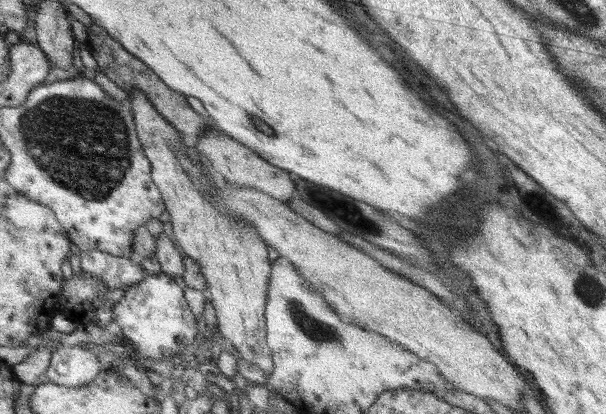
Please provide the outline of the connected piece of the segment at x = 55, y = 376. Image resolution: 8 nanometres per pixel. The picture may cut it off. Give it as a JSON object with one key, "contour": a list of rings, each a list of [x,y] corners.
{"contour":[[[67,342],[54,351],[45,375],[52,383],[80,387],[98,375],[100,366],[100,358],[91,351]]]}

